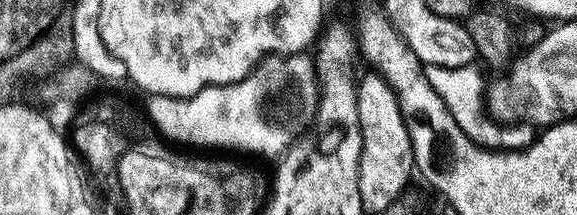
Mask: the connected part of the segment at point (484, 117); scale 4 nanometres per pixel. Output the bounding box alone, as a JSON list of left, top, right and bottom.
[426,66,537,150]

